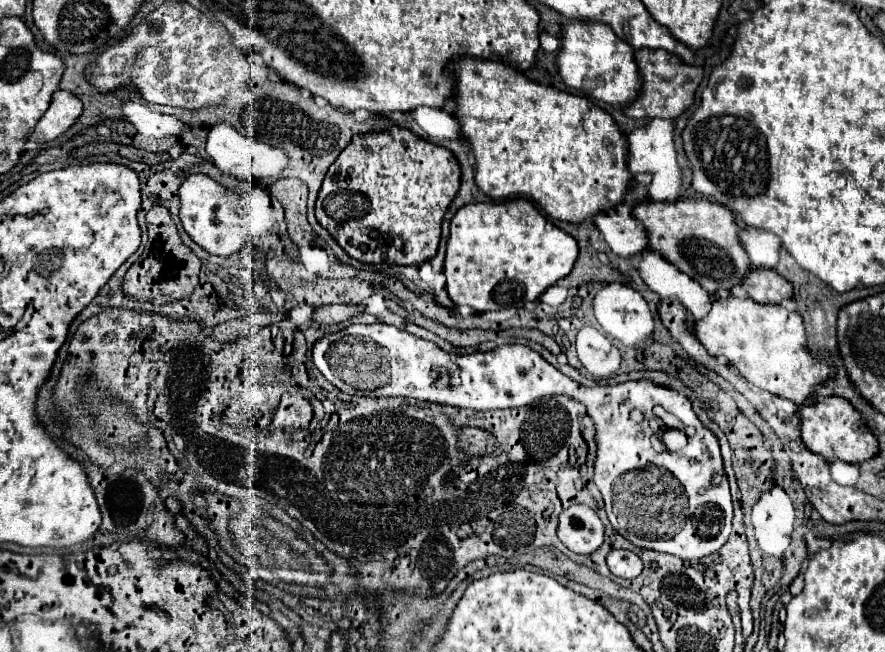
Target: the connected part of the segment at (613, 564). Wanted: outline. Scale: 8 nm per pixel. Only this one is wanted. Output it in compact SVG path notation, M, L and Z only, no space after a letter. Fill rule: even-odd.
M612 550L606 562L608 562L610 572L618 578L636 578L644 568L640 556L636 556L630 550Z

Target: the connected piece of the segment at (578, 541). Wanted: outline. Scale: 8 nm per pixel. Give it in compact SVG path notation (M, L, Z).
M570 506L558 516L558 538L576 554L590 554L604 542L604 524L588 506Z

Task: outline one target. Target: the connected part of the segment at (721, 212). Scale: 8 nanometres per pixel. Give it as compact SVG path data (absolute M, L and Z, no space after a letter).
M680 198L676 202L640 202L634 206L632 216L644 224L648 246L652 252L664 256L680 272L696 280L706 292L730 290L740 284L744 274L752 268L740 240L738 224L728 208L708 198Z

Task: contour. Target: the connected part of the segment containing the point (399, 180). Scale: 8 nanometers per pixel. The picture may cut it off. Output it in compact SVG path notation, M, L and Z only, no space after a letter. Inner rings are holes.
M394 126L350 140L324 178L316 218L358 262L418 266L436 254L440 224L458 188L460 166L450 150Z

